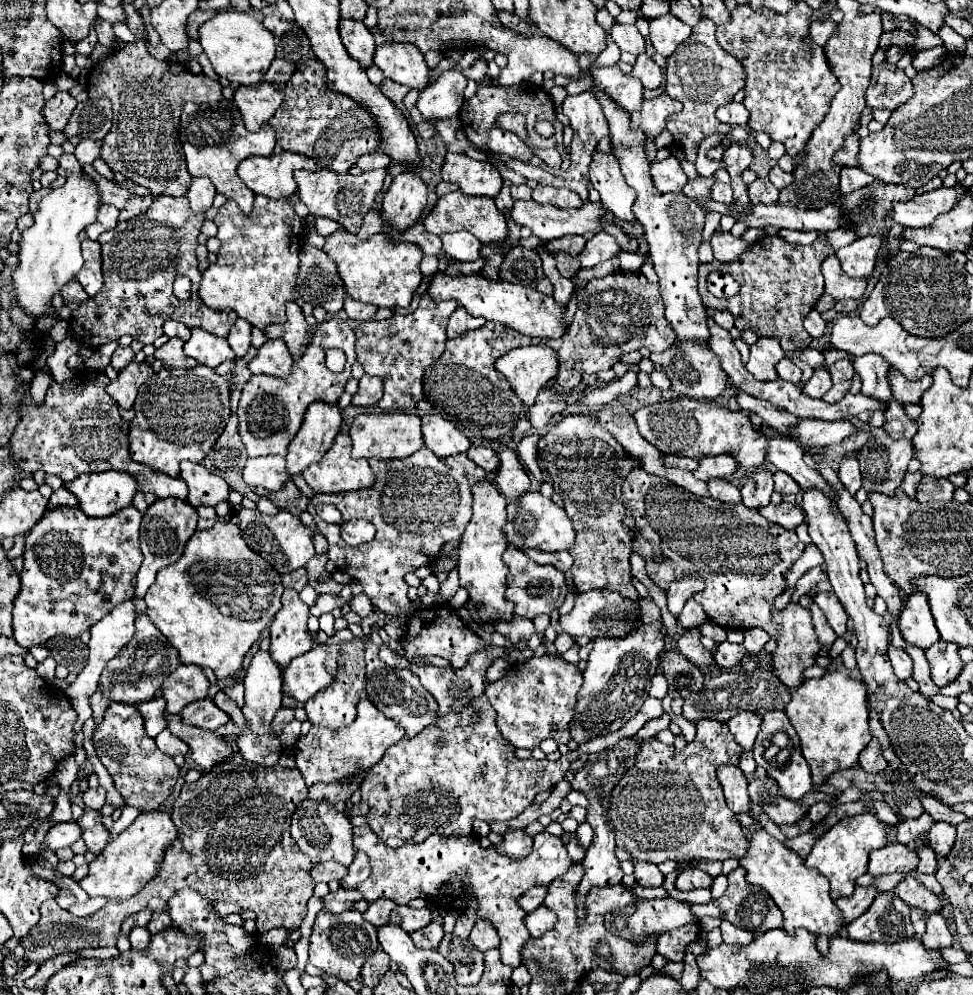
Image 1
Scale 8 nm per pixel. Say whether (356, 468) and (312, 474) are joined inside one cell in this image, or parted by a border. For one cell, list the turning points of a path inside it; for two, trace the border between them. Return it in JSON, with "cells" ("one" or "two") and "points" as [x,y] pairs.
{"cells":"one","points":[[337,474]]}

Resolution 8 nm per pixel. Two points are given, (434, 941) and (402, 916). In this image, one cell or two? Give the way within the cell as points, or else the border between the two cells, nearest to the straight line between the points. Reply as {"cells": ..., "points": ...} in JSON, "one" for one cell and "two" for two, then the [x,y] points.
{"cells":"two","points":[[410,934],[415,933],[420,929],[423,929],[424,927],[426,927],[426,925],[429,925],[431,921]]}

